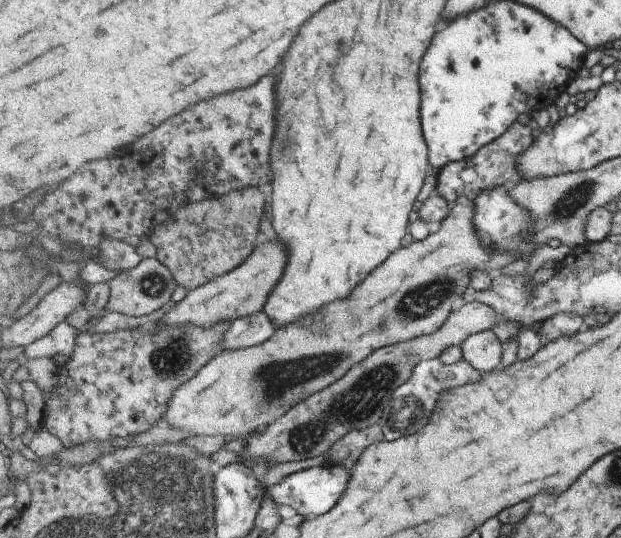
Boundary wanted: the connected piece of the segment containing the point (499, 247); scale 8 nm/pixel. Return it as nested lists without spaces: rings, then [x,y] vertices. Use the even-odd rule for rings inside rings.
[[[502,184],[489,190],[482,190],[472,200],[474,205],[474,229],[482,249],[495,250],[498,254],[512,254],[517,259],[528,260],[536,253],[537,245],[529,242],[535,237],[537,223],[530,210],[519,204],[511,194],[512,186]]]

